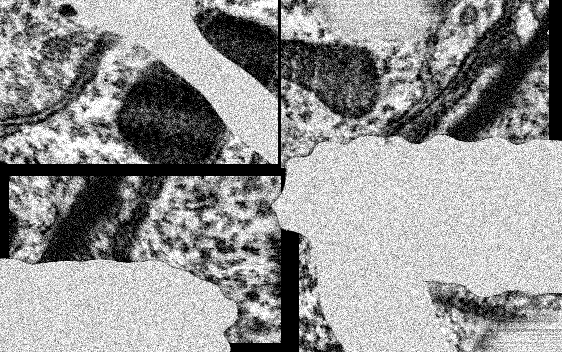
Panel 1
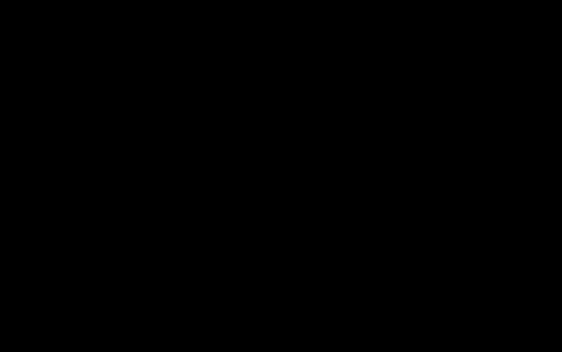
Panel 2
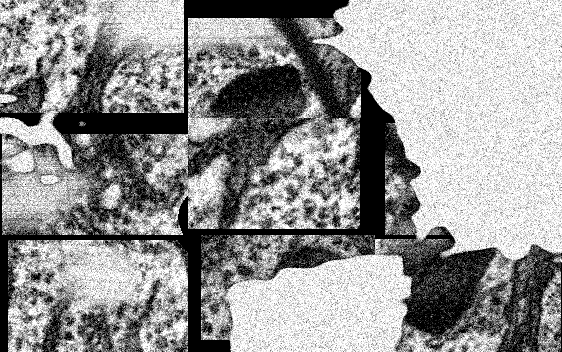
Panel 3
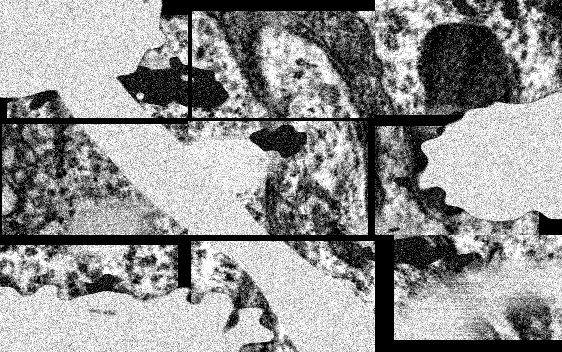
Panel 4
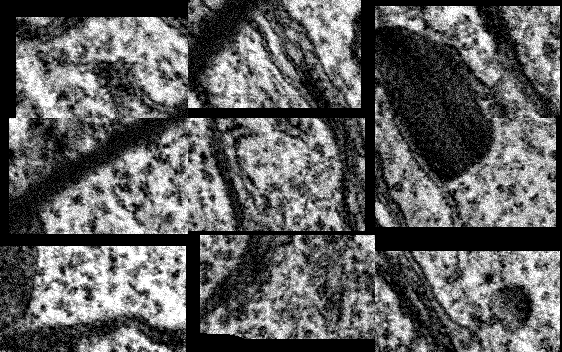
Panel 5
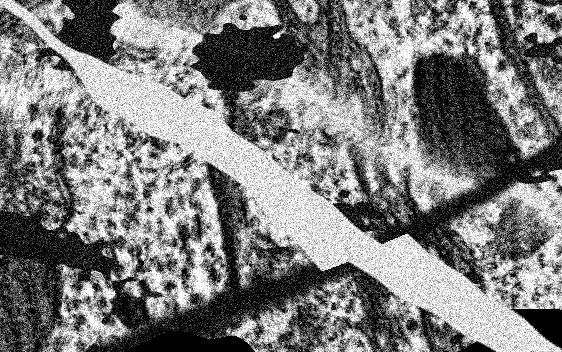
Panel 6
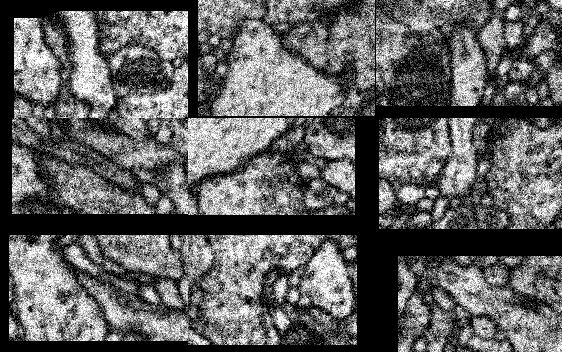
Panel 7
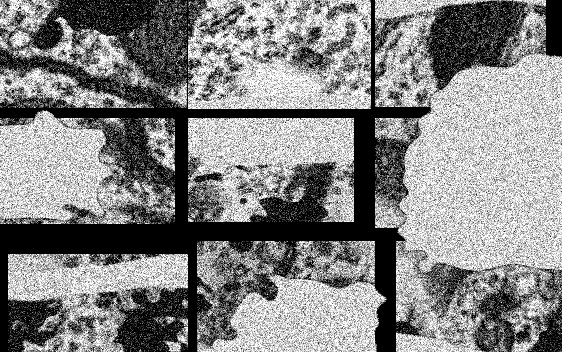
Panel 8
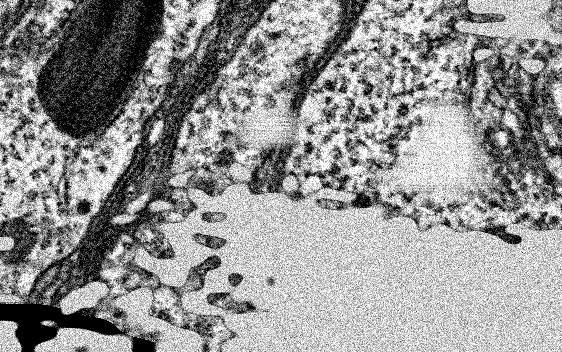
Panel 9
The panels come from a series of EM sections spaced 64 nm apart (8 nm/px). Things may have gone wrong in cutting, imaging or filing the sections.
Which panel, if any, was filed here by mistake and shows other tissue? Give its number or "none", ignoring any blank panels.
7

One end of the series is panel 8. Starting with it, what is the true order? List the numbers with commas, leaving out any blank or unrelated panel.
8, 1, 6, 5, 9, 4, 3

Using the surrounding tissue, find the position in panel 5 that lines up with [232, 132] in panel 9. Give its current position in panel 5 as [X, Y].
[287, 156]

